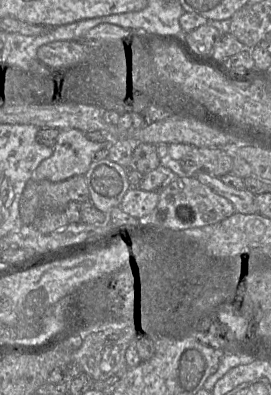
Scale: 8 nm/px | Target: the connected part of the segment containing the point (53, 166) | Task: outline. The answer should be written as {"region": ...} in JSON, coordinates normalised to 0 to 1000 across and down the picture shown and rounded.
{"region":[[[288,327],[218,332],[192,392],[155,408],[122,435],[114,456],[225,461],[269,446],[314,443],[351,387],[369,377],[406,377],[413,354],[343,359]]]}

